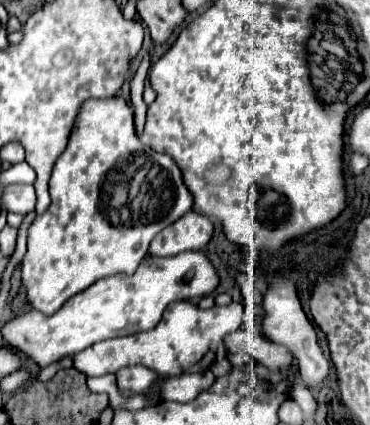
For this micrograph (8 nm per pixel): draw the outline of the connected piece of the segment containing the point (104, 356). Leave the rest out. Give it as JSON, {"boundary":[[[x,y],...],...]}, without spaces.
{"boundary":[[[171,303],[161,317],[161,323],[153,327],[153,331],[141,331],[141,335],[127,335],[105,339],[95,343],[93,347],[73,356],[73,366],[87,375],[105,375],[117,373],[129,365],[143,365],[161,377],[177,377],[183,373],[195,373],[209,369],[215,361],[215,353],[227,333],[237,331],[241,327],[245,313],[243,303],[229,303],[225,307],[201,309],[195,303]]]}

